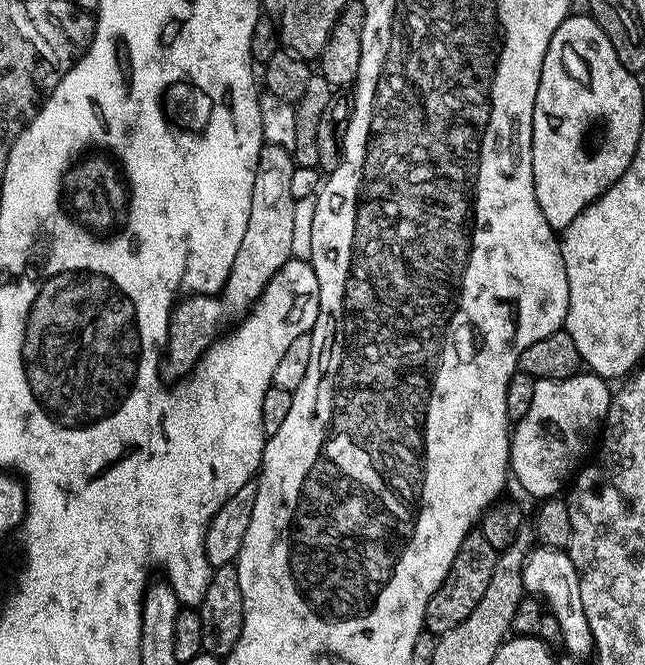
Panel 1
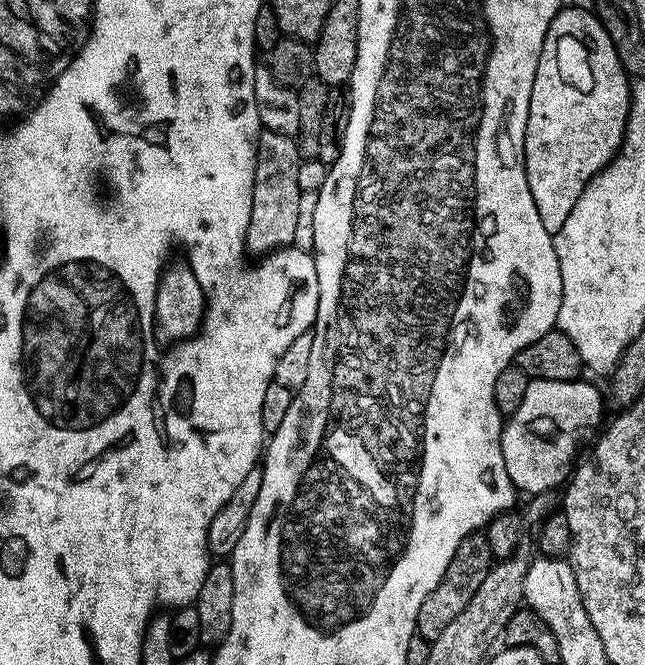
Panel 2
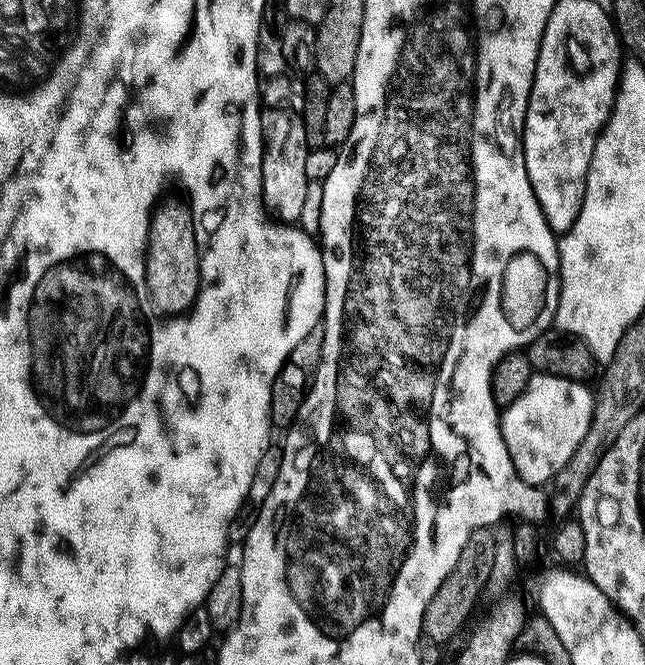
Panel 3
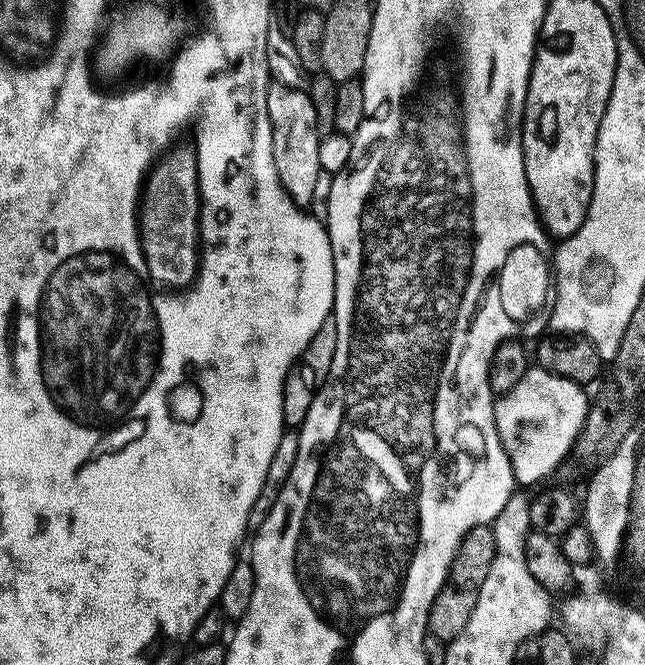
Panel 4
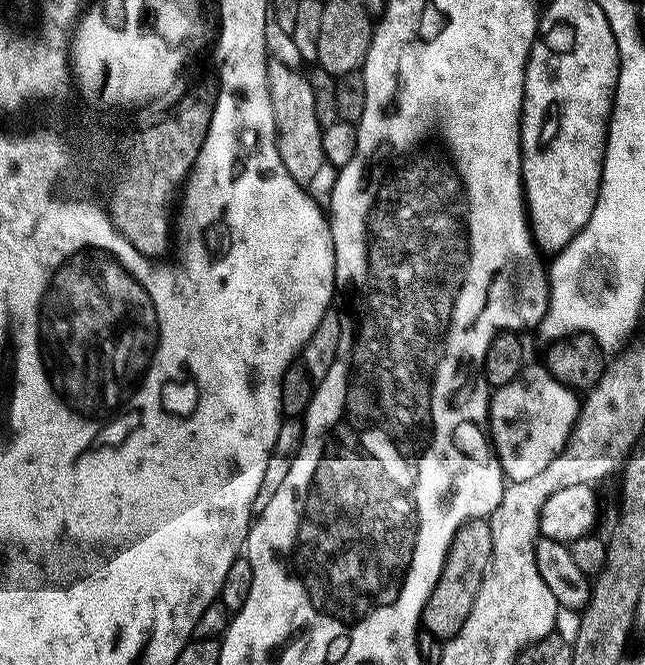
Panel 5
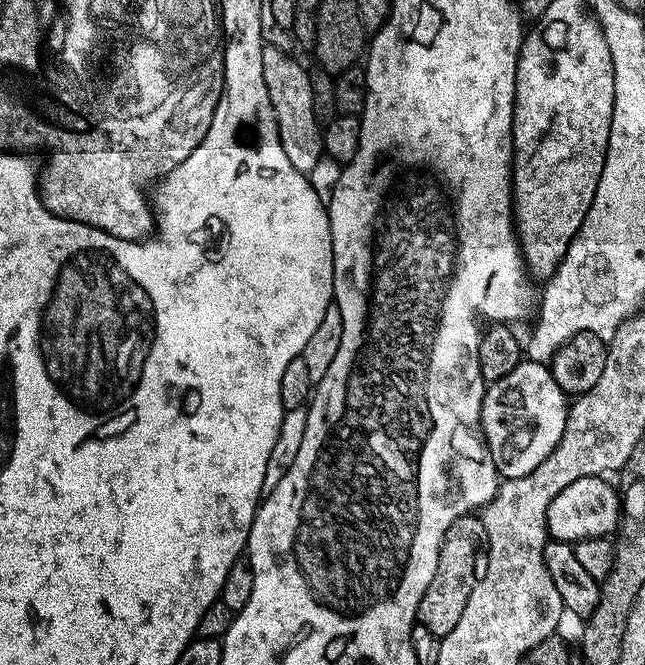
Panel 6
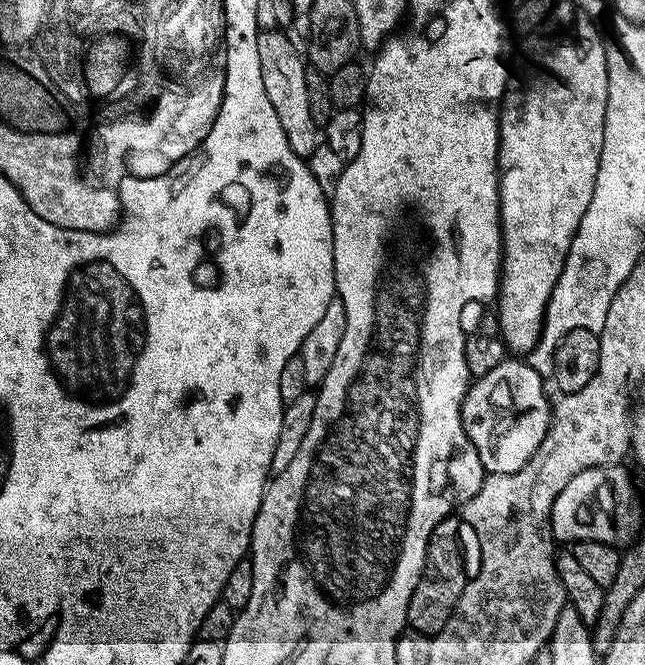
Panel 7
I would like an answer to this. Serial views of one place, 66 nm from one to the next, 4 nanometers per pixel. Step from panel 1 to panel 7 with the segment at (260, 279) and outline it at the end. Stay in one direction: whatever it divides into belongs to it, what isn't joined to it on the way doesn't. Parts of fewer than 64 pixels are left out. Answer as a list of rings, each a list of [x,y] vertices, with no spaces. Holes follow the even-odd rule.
[[[280,30],[261,31],[258,38],[258,62],[262,66],[262,86],[266,86],[266,98],[270,98],[270,106],[274,106],[274,114],[278,114],[278,122],[282,122],[282,134],[286,134],[286,142],[290,142],[290,150],[296,156],[311,156],[318,147],[316,132],[318,125],[310,114],[310,94],[306,94],[306,64],[296,53],[296,48],[283,36]]]

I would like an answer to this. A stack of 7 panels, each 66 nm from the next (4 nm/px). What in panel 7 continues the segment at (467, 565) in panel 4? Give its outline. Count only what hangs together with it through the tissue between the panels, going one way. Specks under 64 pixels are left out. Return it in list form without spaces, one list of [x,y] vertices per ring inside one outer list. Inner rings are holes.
[[[455,515],[448,516],[436,524],[428,543],[424,572],[420,575],[418,586],[410,598],[407,627],[429,638],[444,629],[470,579],[470,572],[464,569],[464,552],[460,549],[460,528],[462,529],[461,521]]]

